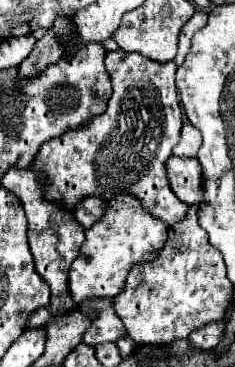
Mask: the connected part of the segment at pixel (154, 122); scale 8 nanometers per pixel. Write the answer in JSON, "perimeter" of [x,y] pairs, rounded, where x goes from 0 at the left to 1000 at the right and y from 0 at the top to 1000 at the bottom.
{"perimeter":[[[523,134],[464,139],[447,155],[447,183],[481,226],[481,259],[464,270],[464,292],[447,313],[413,313],[387,324],[345,357],[285,357],[285,368],[251,368],[251,379],[209,379],[157,417],[157,460],[209,488],[191,515],[191,542],[260,548],[277,569],[319,569],[319,559],[379,531],[464,542],[489,526],[540,520],[600,542],[609,564],[694,597],[719,619],[787,591],[796,559],[753,542],[711,499],[711,433],[728,428],[736,401],[762,390],[779,308],[753,270],[745,237],[745,166],[660,172],[591,144],[540,144]]]}

